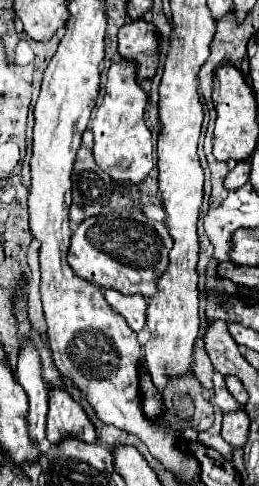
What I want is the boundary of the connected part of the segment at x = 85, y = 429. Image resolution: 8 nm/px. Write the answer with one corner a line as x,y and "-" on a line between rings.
50,390
46,438
52,446
60,444
66,438
78,438
86,444
96,444
98,440
94,424
66,390

